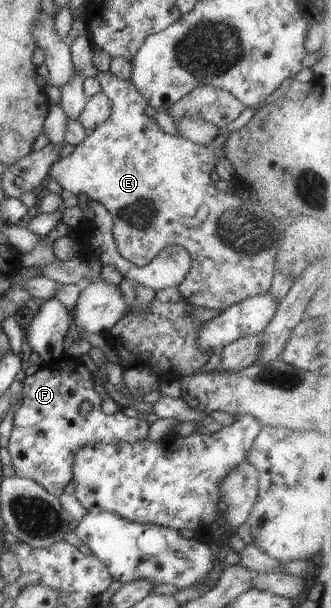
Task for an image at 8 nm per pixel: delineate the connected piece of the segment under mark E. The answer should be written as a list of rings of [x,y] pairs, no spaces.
[[[96,72],[95,78],[98,78],[101,92],[112,102],[112,112],[107,120],[104,120],[100,126],[90,132],[90,136],[86,136],[78,146],[74,146],[74,150],[68,156],[56,159],[49,166],[45,180],[46,183],[48,179],[56,180],[67,195],[72,193],[81,199],[94,200],[94,202],[100,203],[108,211],[108,214],[112,216],[112,234],[120,256],[132,264],[144,265],[150,262],[165,246],[179,246],[180,248],[184,248],[190,257],[190,270],[184,276],[184,280],[176,286],[176,290],[179,292],[182,300],[186,304],[190,304],[190,306],[206,308],[206,310],[222,311],[228,308],[228,306],[232,306],[235,302],[267,292],[273,273],[275,272],[276,252],[278,252],[280,242],[282,242],[281,228],[274,225],[273,221],[263,213],[263,207],[256,200],[238,198],[236,194],[233,194],[232,190],[220,191],[210,180],[210,171],[214,169],[213,165],[217,163],[216,160],[224,157],[222,144],[228,138],[228,134],[218,134],[209,145],[198,145],[180,136],[164,134],[164,132],[160,131],[160,128],[158,128],[152,117],[148,118],[144,116],[143,109],[146,108],[147,104],[130,82],[119,80],[112,74],[108,74],[108,72]]]

